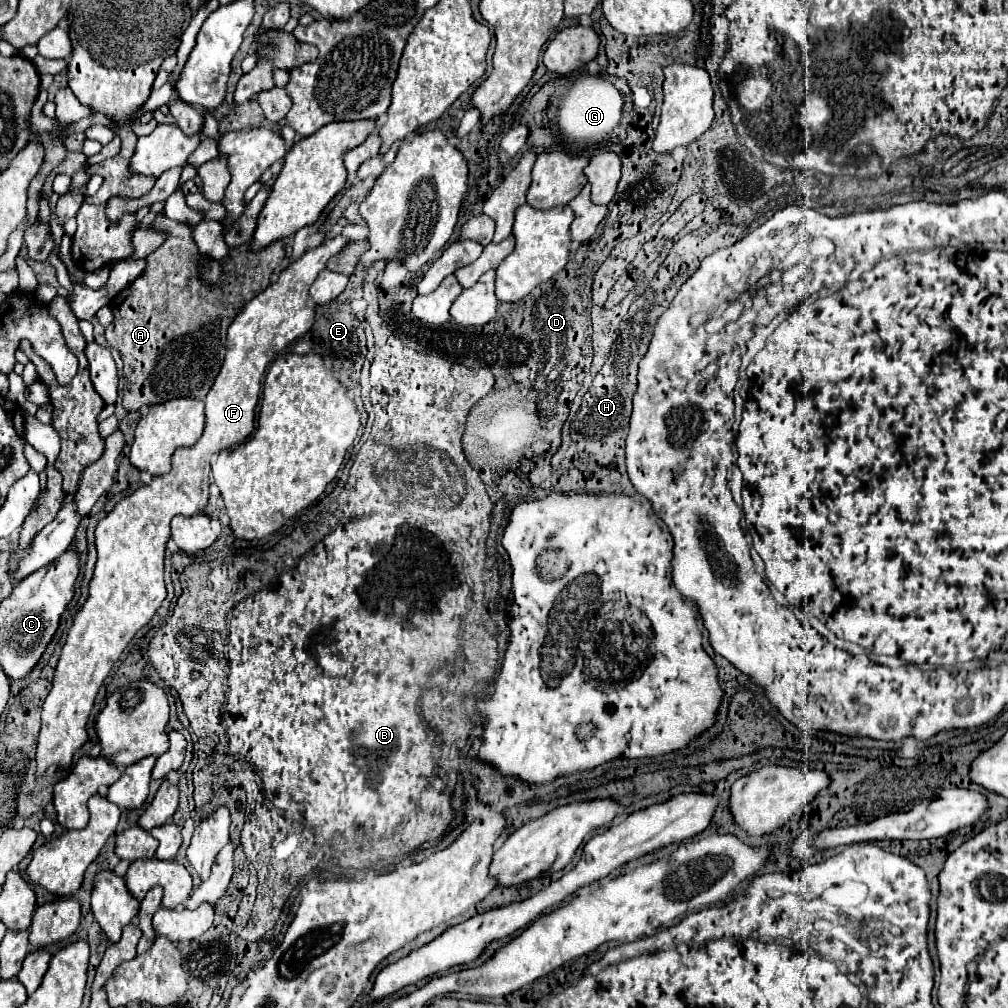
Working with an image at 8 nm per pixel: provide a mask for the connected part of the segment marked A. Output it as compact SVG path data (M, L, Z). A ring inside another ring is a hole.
M162 211L156 215L150 229L162 233L166 231L166 241L146 257L144 273L134 283L130 283L120 297L116 295L116 303L114 299L110 301L114 321L106 329L106 341L120 351L124 361L122 375L126 381L126 389L122 395L122 405L126 411L138 411L144 405L162 403L176 397L204 399L224 361L228 325L236 319L236 315L250 299L254 299L260 291L264 291L270 285L272 271L286 257L284 241L274 241L258 251L252 251L250 247L230 249L230 259L224 261L226 279L222 285L218 285L218 289L210 289L204 285L204 281L198 275L198 263L202 257L192 239L192 227L168 219L166 213Z

